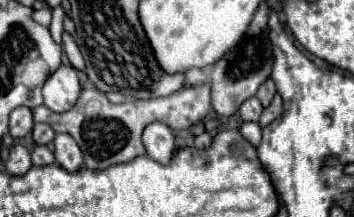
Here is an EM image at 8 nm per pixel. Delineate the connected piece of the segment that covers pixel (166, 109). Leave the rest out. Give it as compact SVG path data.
M185 87L169 97L149 99L149 101L125 101L125 103L111 103L105 93L99 89L83 89L81 99L77 101L75 109L67 113L53 113L47 107L33 109L35 123L47 123L55 133L69 133L83 151L85 163L89 169L105 169L107 165L131 161L145 153L141 143L143 129L153 121L163 121L171 129L189 129L191 125L203 121L211 111L211 87Z

